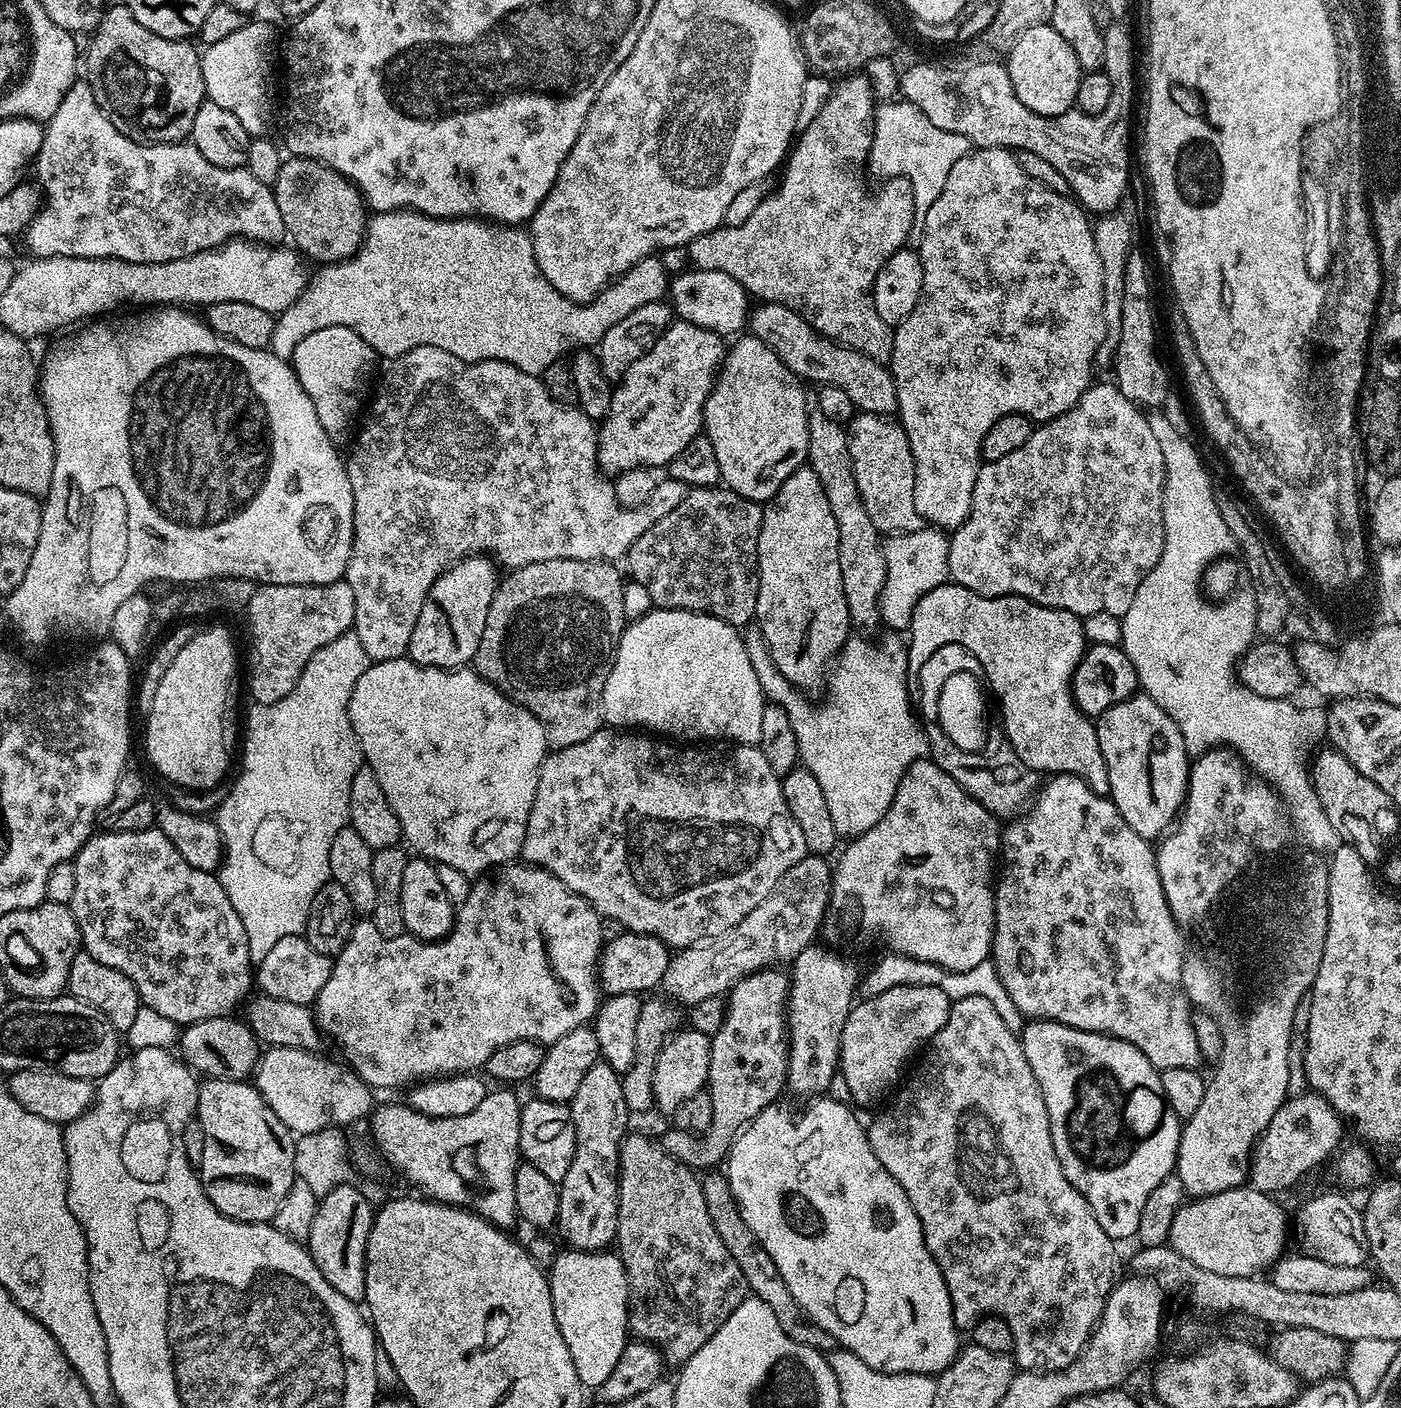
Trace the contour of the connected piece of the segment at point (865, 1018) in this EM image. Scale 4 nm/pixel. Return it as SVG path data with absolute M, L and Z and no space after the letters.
M924 985L898 986L871 1000L861 999L846 1018L840 1039L838 1072L850 1086L851 1103L879 1105L879 1100L889 1095L888 1087L901 1079L904 1063L946 1026L949 1007L949 998L942 990Z

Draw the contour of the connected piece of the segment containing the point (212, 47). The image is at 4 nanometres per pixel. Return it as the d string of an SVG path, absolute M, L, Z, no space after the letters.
M245 22L234 34L222 38L222 42L214 42L203 49L200 57L202 66L202 78L204 79L204 91L207 99L218 102L222 110L230 110L234 118L246 130L249 138L264 138L269 135L274 124L274 112L272 116L272 47L276 44L276 36L268 24L252 24Z

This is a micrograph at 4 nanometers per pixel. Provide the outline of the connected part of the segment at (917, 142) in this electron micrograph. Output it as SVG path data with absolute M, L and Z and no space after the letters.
M895 99L889 104L877 103L866 168L879 178L907 178L914 194L914 225L920 226L923 225L926 210L934 206L934 198L942 194L946 174L950 174L954 162L971 152L974 146L970 138L962 138L962 134L950 134L950 130L934 126L934 122L930 122L930 118L926 118L926 114L922 114L922 110L910 101Z

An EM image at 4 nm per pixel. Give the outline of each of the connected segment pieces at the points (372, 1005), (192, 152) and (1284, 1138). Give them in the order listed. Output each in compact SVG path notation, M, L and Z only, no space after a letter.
M512 862L501 867L498 875L500 877L492 885L488 885L484 878L477 879L473 883L470 898L466 898L466 902L455 909L452 930L443 940L419 940L411 934L398 938L382 938L382 934L378 934L378 926L374 926L371 919L357 919L346 946L332 961L330 979L327 980L326 986L322 986L322 994L318 994L314 1015L319 1031L323 1035L325 1032L330 1039L336 1040L338 1047L344 1048L344 1056L349 1064L347 1067L369 1088L373 1090L400 1088L403 1084L411 1085L417 1078L468 1074L473 1070L483 1069L490 1054L494 1054L494 1050L502 1046L519 1040L535 1040L537 1044L547 1046L562 1038L562 1034L570 1034L570 1030L585 1027L595 1017L602 1003L598 983L598 961L600 949L606 943L600 925L602 919L600 913L594 911L592 905L587 904L581 896L562 886L562 882L558 882L558 878L554 878L554 874L550 874L544 868L533 868L532 865L523 862Z
M84 82L72 85L58 110L46 122L34 172L35 168L43 203L36 217L24 229L22 241L36 258L69 256L161 264L218 248L237 238L276 246L286 236L275 191L258 182L247 167L214 166L214 162L206 162L206 158L198 154L191 142L137 144L104 117L92 89Z
M1305 1090L1289 1095L1274 1118L1270 1118L1270 1126L1260 1135L1256 1147L1252 1149L1248 1170L1251 1187L1269 1194L1294 1187L1311 1168L1318 1167L1328 1155L1331 1157L1341 1147L1344 1128L1346 1124L1340 1113L1335 1112L1330 1102L1326 1102L1326 1098L1317 1092Z

